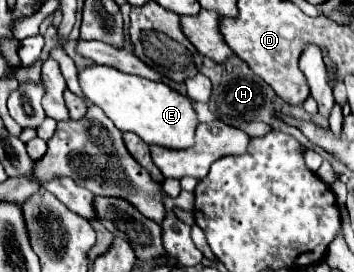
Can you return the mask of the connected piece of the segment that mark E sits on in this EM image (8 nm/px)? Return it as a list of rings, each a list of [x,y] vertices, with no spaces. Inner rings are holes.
[[[89,65],[79,69],[79,85],[85,97],[103,109],[103,113],[115,123],[119,131],[133,131],[147,145],[161,145],[167,149],[187,149],[193,145],[193,133],[197,127],[197,113],[193,101],[163,83],[145,81],[145,77],[127,75],[113,67]]]

